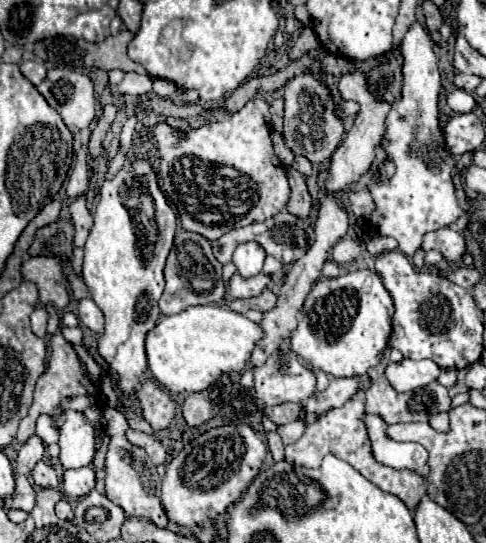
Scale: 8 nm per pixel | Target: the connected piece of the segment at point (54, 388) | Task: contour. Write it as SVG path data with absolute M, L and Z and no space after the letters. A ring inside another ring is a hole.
M56 332L50 340L50 358L48 358L48 366L46 366L46 372L38 378L36 382L36 390L34 390L34 402L30 406L30 412L28 416L20 422L20 428L18 428L18 434L16 434L16 440L18 444L24 444L32 434L34 434L34 424L36 424L36 418L38 414L44 414L44 412L50 412L50 414L56 414L56 426L62 426L64 422L64 414L56 410L56 406L64 400L64 398L72 398L72 396L82 396L82 394L90 394L94 396L96 404L102 406L104 404L104 398L98 394L96 390L96 382L88 376L88 372L82 368L74 348L70 342L64 340L64 336L60 332Z

